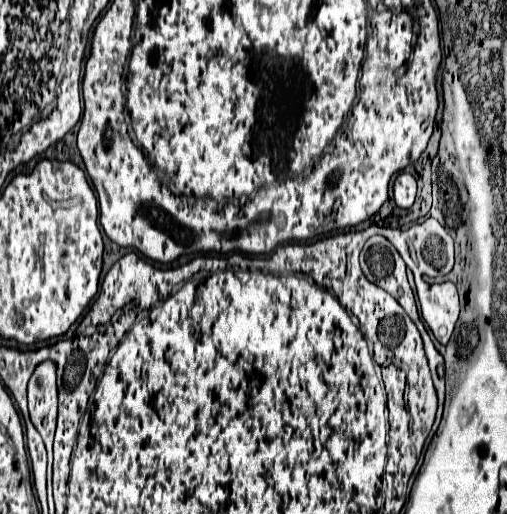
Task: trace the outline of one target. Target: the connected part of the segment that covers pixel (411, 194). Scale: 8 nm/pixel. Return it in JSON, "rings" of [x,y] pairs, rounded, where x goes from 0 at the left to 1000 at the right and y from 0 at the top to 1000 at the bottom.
{"rings":[[[791,335],[779,354],[775,354],[775,389],[787,405],[811,405],[819,393],[819,374],[822,374],[822,354],[811,339]]]}

